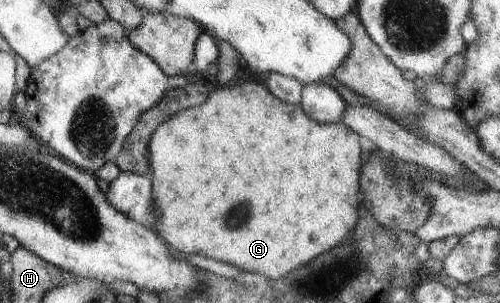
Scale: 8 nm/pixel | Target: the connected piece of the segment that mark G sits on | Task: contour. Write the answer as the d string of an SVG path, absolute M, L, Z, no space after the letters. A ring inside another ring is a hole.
M256 77L254 81L248 81L248 83L234 83L234 85L226 85L226 87L218 87L218 89L213 90L214 91L209 92L208 97L206 97L200 105L189 108L185 107L183 110L177 111L174 115L168 117L166 121L163 121L152 132L150 139L148 139L148 167L150 167L150 185L152 185L152 191L150 191L150 193L152 193L154 211L156 211L156 215L158 215L158 219L152 223L152 230L162 237L163 242L167 245L167 247L176 249L177 251L180 251L180 253L194 253L196 255L210 257L211 259L214 259L214 261L234 265L234 267L240 271L259 273L268 279L278 279L278 277L286 275L288 271L292 271L292 269L296 269L296 267L300 267L300 265L308 263L308 261L310 261L310 259L314 259L316 255L320 255L320 253L324 253L328 251L328 249L336 247L336 245L342 245L342 243L348 239L348 235L352 233L352 229L354 229L354 225L356 225L356 219L358 219L358 211L356 211L356 207L360 204L358 177L361 172L360 153L362 153L360 143L358 142L360 141L358 138L359 135L356 135L351 129L348 129L348 127L346 127L346 125L342 122L316 123L316 121L312 121L310 117L306 117L306 115L304 115L299 104L286 103L285 101L276 99L276 97L274 97L264 87L262 80L258 77Z

